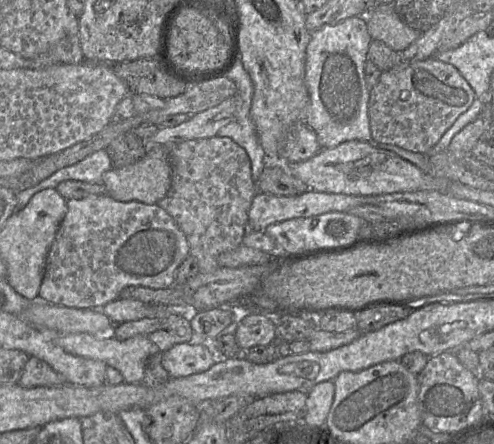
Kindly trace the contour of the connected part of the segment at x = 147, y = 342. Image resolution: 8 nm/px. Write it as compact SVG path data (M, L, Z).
M71 333L59 335L55 342L64 351L91 359L103 361L108 366L118 369L124 378L124 383L141 383L147 360L154 352L160 352L148 336L136 335L126 340L118 340L115 336L100 338L88 333Z

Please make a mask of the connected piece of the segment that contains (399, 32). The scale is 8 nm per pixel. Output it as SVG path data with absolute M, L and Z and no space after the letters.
M393 3L381 4L374 8L366 16L367 30L374 40L385 43L396 53L404 51L409 47L421 34L420 31L407 26L397 15Z

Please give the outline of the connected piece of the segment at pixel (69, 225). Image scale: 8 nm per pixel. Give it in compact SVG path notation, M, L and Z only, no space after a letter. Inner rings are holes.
M90 195L82 199L67 200L67 213L62 220L55 239L47 255L43 280L39 290L39 297L49 303L64 306L91 309L97 306L105 306L119 298L121 291L129 286L142 286L151 289L167 289L175 281L176 270L181 262L189 256L189 245L185 234L179 228L174 219L157 204L144 204L138 201L120 202L109 195Z

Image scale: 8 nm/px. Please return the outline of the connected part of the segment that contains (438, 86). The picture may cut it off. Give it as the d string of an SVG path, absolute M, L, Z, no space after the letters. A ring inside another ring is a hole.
M435 58L417 61L401 71L383 71L377 84L370 90L368 115L371 137L380 143L427 154L457 118L470 108L475 98L474 90L459 71Z

